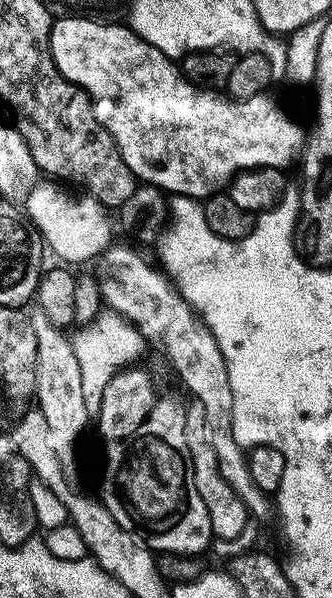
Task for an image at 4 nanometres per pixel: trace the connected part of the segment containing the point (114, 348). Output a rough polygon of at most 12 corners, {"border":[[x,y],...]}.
{"border":[[117,313],[83,325],[72,346],[90,418],[104,388],[146,343]]}

